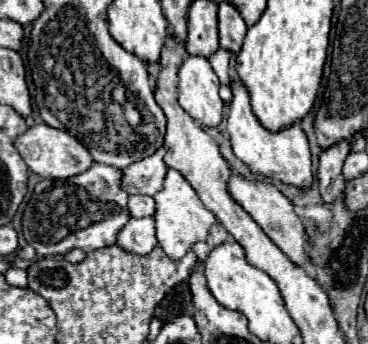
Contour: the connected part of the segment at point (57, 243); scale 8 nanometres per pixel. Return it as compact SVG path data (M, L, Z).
M93 163L85 173L65 181L39 181L23 213L23 237L39 257L65 255L71 249L91 253L117 241L119 229L129 221L129 195L119 187L121 171Z

